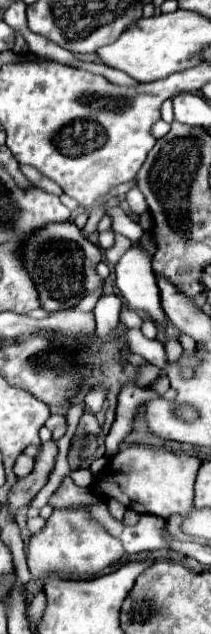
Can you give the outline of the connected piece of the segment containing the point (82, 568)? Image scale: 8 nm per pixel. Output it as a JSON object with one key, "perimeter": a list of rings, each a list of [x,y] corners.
{"perimeter":[[[62,508],[54,510],[46,526],[30,538],[28,544],[28,568],[32,580],[44,580],[50,574],[72,580],[86,580],[102,574],[106,566],[120,560],[124,554],[122,542],[112,534],[106,534],[106,528],[100,522],[90,518],[90,510],[82,508]]]}

